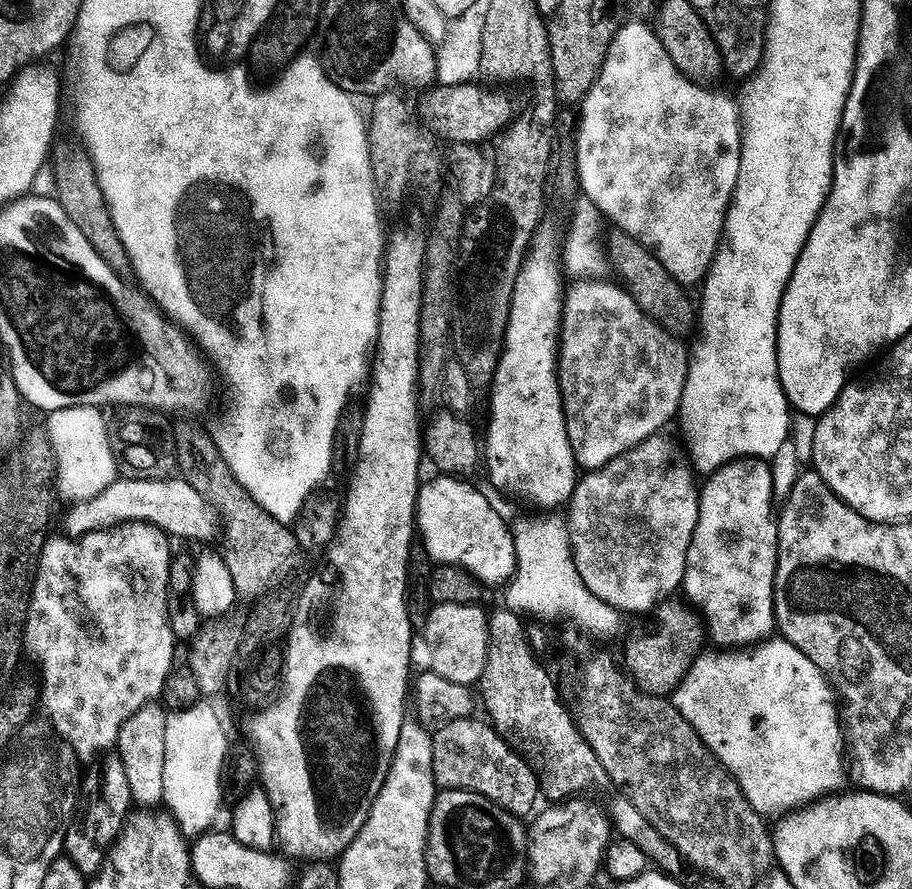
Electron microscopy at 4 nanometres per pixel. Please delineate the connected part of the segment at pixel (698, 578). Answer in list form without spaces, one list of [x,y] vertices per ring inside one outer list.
[[[780,526],[779,528],[716,528],[716,538],[712,538],[707,533],[701,533],[694,537],[687,556],[688,566],[682,590],[683,593],[686,592],[687,598],[693,602],[691,605],[704,619],[709,639],[711,640],[712,638],[718,645],[724,646],[720,648],[731,648],[736,650],[739,648],[754,646],[767,641],[770,638],[768,636],[775,630],[776,598],[774,594],[776,592],[775,588],[778,580],[778,572],[782,570],[782,565],[779,562],[779,554],[781,549],[786,546],[786,543],[783,541],[784,536],[783,529]]]

